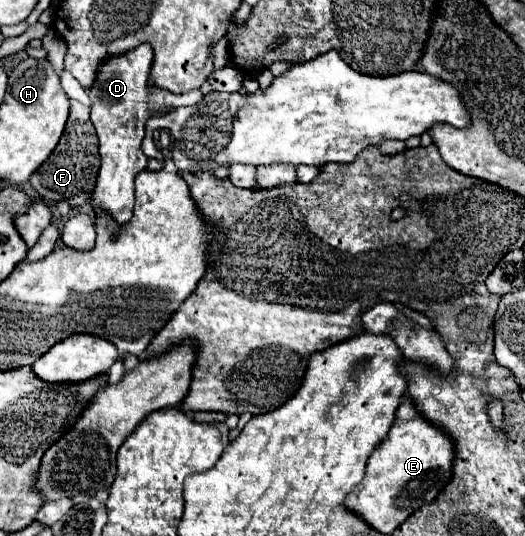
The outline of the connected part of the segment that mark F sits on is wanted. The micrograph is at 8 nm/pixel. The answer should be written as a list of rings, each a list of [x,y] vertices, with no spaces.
[[[69,100],[69,118],[65,132],[49,156],[49,160],[43,162],[43,166],[29,178],[31,186],[37,190],[37,194],[43,200],[55,200],[55,202],[69,202],[71,206],[83,206],[91,200],[91,192],[97,184],[97,174],[99,174],[99,142],[95,136],[95,128],[89,120],[89,108],[79,104],[77,100]]]

